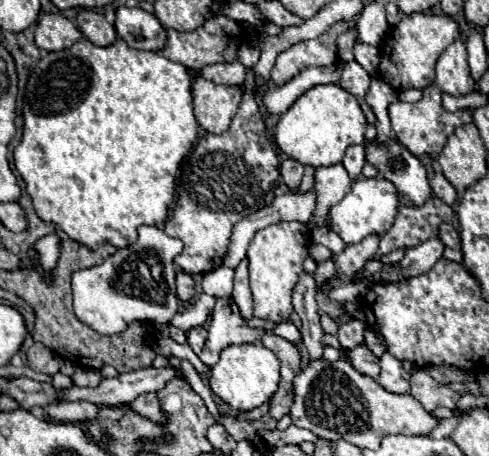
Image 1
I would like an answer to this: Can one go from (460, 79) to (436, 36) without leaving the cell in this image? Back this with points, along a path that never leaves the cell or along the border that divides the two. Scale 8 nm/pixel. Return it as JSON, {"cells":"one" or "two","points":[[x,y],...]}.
{"cells":"two","points":[[435,83],[435,65],[438,58],[450,44],[464,38]]}

